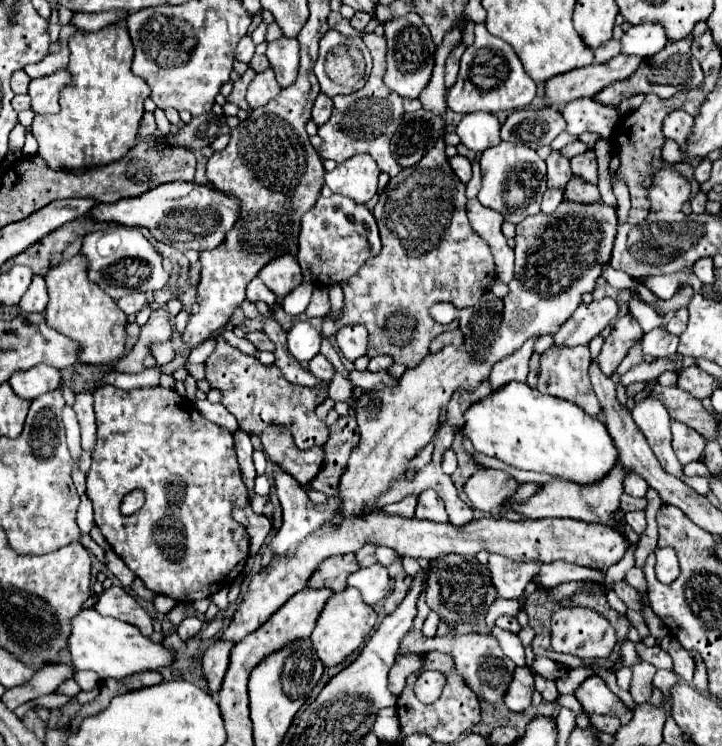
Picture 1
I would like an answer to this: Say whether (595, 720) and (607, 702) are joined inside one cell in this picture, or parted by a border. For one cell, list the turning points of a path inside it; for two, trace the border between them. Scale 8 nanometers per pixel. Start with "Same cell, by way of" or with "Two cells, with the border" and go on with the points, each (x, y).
Two cells, with the border (589, 715), (591, 713), (611, 714), (617, 716), (621, 720), (621, 723), (623, 725)

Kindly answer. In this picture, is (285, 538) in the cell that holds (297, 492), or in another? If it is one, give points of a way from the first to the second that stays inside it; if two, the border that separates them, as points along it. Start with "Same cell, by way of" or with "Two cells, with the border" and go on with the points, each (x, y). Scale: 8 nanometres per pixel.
Same cell, by way of (293, 535)

